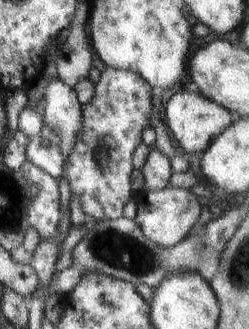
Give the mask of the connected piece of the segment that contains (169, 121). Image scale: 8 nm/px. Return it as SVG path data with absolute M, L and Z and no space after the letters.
M192 88L181 90L170 96L165 106L164 124L168 130L173 132L176 146L187 152L187 154L200 155L204 153L218 136L221 136L224 128L231 124L229 111L216 102L205 98Z

